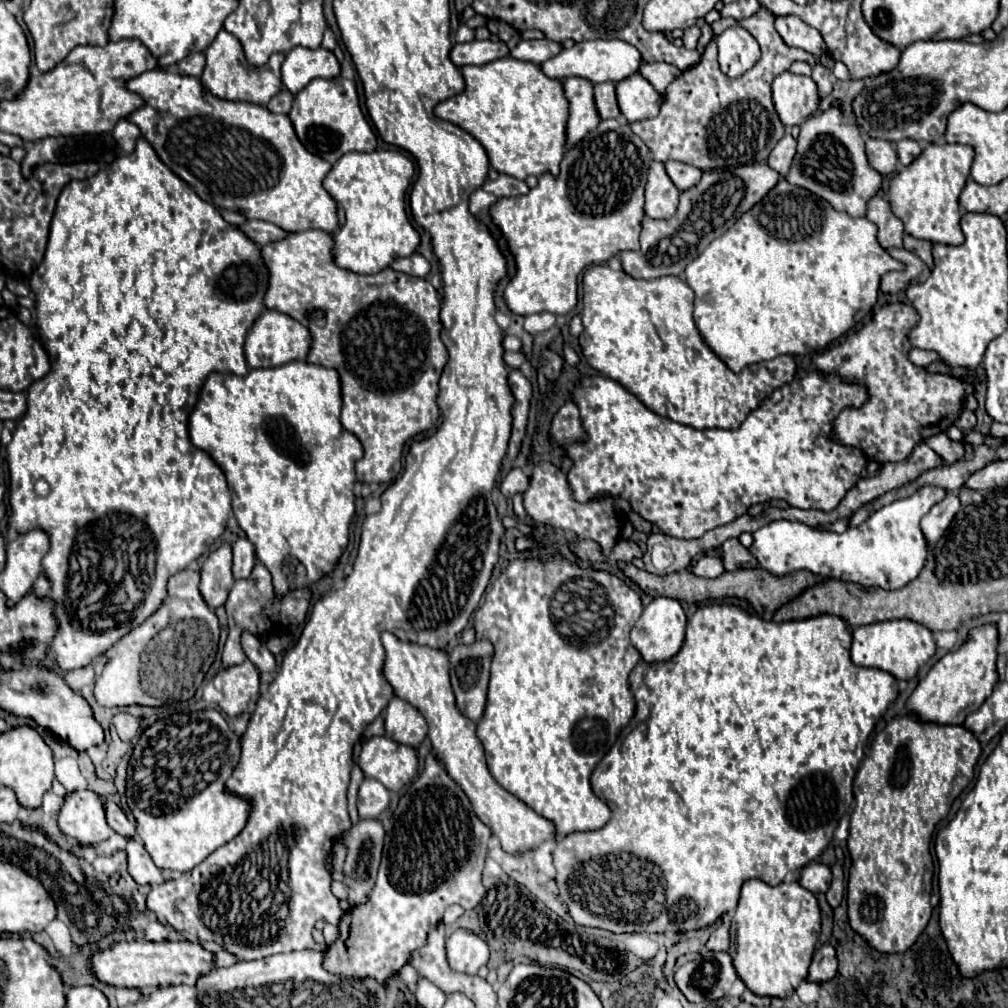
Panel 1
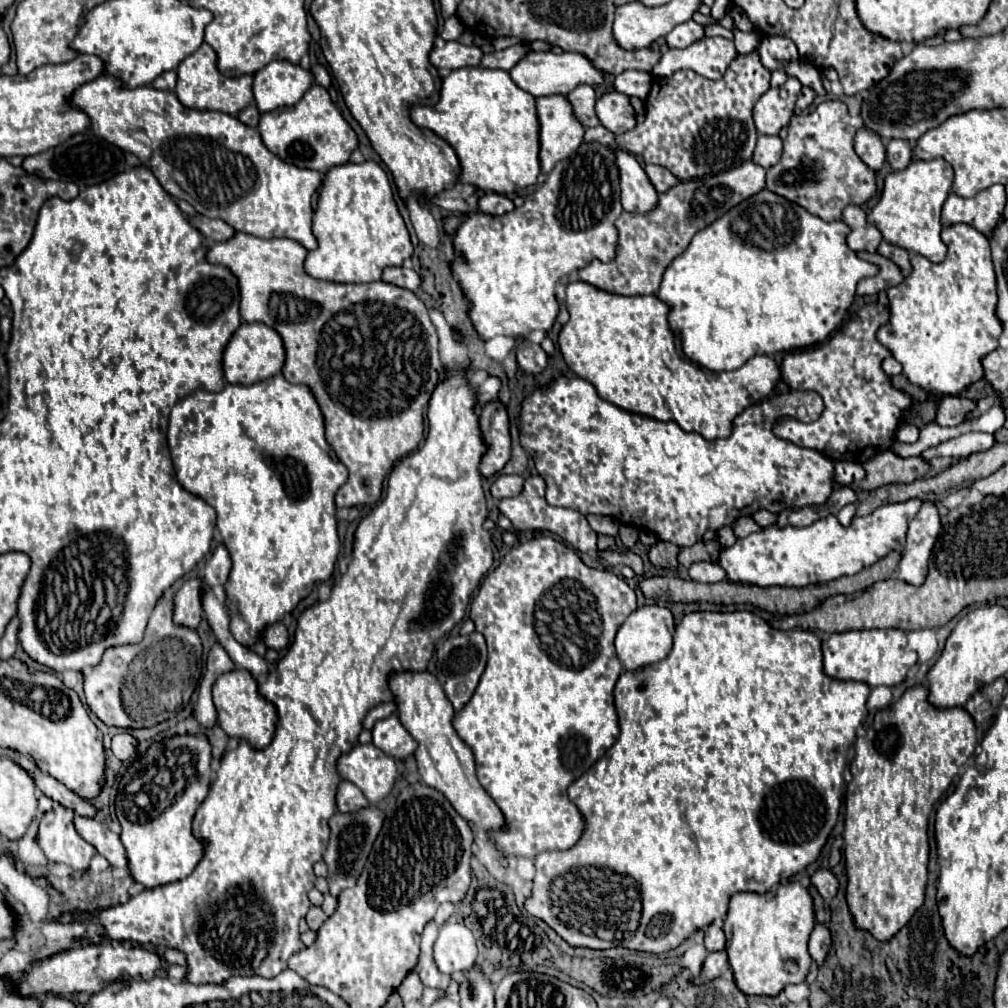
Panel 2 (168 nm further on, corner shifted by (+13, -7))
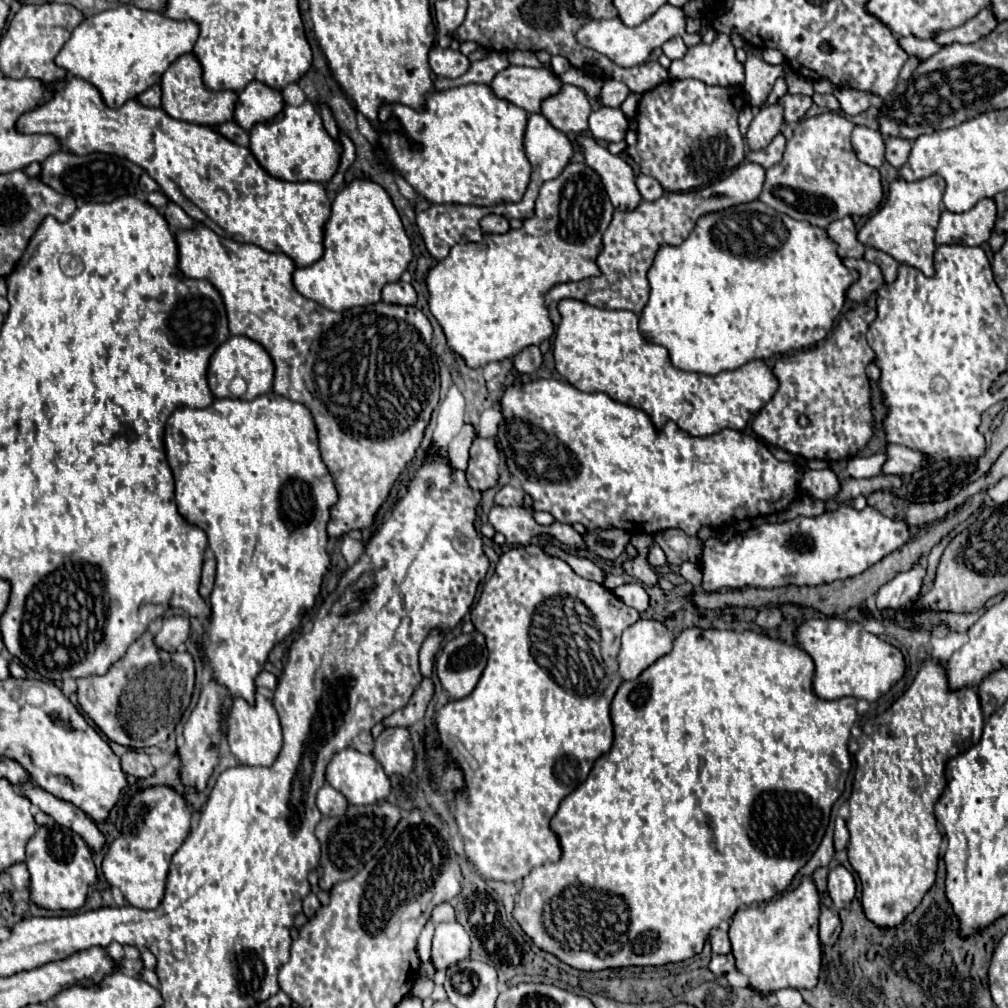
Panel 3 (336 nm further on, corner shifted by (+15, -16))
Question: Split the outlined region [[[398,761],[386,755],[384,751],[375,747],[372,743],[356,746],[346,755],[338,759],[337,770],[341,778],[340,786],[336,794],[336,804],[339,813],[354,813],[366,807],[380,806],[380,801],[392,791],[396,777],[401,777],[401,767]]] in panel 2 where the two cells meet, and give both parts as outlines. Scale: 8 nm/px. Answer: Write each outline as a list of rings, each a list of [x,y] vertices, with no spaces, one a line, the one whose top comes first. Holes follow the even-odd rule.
[[[372,743],[356,746],[338,759],[337,770],[341,780],[354,783],[366,796],[372,806],[380,806],[380,801],[392,791],[396,777],[401,777],[398,761],[386,755]]]
[[[341,780],[340,786],[338,787],[336,804],[339,813],[347,814],[360,811],[371,805],[368,799],[366,799],[366,796],[362,794],[362,791],[358,790],[358,787],[355,787],[354,783],[343,780]]]

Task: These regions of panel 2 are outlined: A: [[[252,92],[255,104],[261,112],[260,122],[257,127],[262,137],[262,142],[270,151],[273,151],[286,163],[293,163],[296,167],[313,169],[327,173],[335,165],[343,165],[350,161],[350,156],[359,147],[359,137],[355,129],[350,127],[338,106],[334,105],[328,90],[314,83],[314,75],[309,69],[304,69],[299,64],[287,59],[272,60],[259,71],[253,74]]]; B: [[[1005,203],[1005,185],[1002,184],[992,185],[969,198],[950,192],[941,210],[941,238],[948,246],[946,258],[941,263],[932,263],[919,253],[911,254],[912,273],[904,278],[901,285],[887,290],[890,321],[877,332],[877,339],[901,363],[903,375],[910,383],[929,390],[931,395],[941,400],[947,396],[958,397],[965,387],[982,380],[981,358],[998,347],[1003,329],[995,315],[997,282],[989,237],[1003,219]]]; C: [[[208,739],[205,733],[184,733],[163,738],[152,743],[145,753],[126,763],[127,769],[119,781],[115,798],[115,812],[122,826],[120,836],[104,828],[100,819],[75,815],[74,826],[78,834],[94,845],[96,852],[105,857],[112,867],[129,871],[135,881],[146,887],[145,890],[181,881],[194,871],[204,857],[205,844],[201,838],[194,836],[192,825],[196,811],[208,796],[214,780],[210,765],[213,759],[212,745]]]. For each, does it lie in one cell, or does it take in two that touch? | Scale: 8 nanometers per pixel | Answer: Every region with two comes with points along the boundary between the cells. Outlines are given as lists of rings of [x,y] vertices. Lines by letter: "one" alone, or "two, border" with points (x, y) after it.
A: two, border (314, 83), (293, 104), (278, 106), (261, 113)
B: two, border (943, 226), (956, 222), (965, 222), (971, 224), (988, 237)
C: two, border (120, 836), (121, 843), (125, 848), (129, 870)

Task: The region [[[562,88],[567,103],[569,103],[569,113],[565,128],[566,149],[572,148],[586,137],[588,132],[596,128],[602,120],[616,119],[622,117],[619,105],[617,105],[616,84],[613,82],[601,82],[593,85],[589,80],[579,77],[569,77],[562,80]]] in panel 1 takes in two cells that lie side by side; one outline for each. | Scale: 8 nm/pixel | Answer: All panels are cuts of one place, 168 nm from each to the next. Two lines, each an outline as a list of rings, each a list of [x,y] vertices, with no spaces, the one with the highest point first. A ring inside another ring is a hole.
[[[569,77],[562,80],[562,88],[569,113],[565,128],[566,149],[572,148],[586,137],[588,132],[601,123],[595,106],[594,85],[589,80],[579,77]]]
[[[601,82],[594,85],[594,100],[597,113],[602,120],[622,117],[617,105],[616,84]]]

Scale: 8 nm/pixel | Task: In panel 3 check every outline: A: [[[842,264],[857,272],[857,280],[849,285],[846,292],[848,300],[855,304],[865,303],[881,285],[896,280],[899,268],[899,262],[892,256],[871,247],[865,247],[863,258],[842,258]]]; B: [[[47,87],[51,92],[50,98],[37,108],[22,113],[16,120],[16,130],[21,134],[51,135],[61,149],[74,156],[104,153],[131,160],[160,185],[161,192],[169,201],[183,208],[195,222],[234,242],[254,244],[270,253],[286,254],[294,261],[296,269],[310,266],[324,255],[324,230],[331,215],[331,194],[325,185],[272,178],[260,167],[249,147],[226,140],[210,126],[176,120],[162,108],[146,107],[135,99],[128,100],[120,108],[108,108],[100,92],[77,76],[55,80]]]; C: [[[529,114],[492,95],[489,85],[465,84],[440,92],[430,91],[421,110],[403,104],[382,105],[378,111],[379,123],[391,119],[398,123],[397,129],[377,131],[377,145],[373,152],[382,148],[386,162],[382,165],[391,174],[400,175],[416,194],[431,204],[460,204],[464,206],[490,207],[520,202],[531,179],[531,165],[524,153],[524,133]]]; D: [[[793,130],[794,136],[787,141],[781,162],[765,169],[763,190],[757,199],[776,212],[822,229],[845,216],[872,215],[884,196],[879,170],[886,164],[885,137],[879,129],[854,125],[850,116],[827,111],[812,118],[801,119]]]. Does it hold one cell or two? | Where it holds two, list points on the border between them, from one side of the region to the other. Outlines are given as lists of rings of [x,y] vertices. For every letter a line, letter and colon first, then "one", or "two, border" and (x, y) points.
A: two, border (863, 256), (879, 268), (885, 282)
B: one
C: one
D: two, border (854, 125), (850, 134), (853, 152), (862, 161), (879, 169)

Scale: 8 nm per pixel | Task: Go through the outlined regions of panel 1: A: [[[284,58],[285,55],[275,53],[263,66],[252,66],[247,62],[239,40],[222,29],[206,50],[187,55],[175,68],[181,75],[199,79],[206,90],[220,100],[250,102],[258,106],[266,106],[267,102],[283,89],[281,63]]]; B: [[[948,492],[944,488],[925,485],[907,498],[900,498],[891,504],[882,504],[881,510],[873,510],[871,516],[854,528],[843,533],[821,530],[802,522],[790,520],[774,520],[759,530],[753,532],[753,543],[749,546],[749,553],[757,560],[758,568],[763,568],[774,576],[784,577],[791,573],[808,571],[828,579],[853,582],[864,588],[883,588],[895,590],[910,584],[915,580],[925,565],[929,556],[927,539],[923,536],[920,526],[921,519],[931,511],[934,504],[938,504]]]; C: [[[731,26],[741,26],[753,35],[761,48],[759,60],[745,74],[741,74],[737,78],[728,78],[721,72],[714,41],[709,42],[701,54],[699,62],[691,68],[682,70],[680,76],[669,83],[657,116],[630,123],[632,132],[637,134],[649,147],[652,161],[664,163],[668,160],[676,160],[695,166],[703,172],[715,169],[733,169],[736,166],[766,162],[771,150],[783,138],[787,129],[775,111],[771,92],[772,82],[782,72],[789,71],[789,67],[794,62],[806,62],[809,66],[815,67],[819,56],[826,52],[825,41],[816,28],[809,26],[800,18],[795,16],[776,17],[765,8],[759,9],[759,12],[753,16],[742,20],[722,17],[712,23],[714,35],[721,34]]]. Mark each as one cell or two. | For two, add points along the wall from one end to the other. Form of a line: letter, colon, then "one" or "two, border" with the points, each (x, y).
A: two, border (204, 51), (204, 65), (199, 78)
B: one
C: two, border (776, 17), (773, 24), (778, 35), (788, 45), (809, 51), (817, 59)

